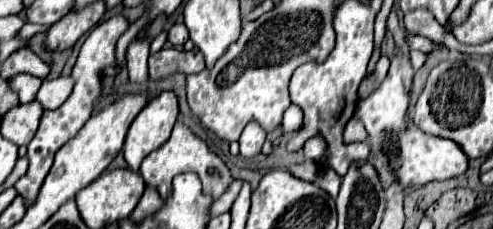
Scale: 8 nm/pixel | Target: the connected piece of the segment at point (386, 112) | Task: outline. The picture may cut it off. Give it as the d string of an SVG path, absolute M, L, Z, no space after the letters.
M401 28L401 32L393 36L399 46L399 52L391 58L391 68L389 68L387 78L369 98L359 100L357 110L355 110L355 116L367 128L371 146L377 154L373 164L379 170L381 182L387 186L389 182L393 182L393 178L401 178L399 190L403 190L405 186L427 184L433 180L449 180L449 178L465 174L469 168L469 158L465 158L465 152L461 150L461 146L457 146L457 142L449 142L447 138L423 134L405 118L405 112L409 106L413 68L409 62L409 48L405 44L405 30Z

